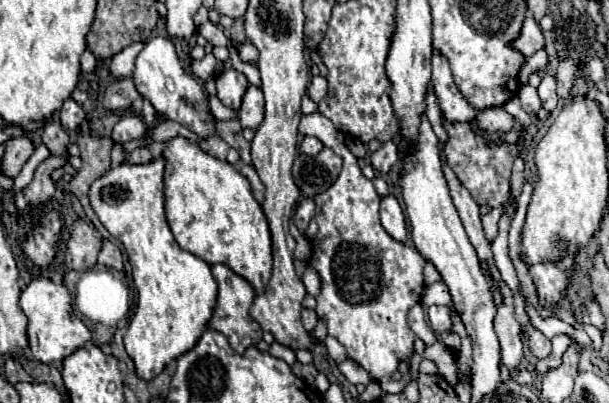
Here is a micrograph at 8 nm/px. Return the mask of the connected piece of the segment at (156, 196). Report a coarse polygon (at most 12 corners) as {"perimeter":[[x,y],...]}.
{"perimeter":[[165,158],[89,188],[127,250],[137,312],[125,350],[155,378],[203,334],[217,298],[163,208]]}

